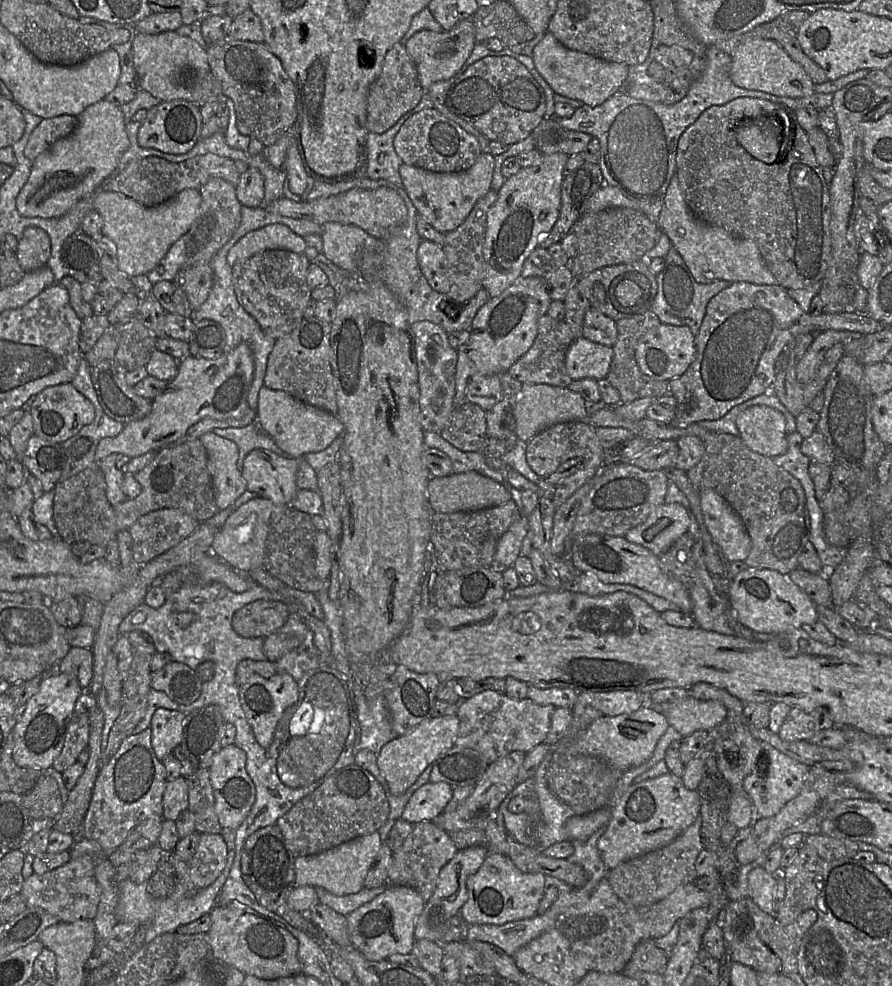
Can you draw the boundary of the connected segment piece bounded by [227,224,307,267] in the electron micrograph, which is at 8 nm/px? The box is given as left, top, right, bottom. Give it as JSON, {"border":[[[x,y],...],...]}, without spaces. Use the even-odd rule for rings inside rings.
{"border":[[[269,224],[243,236],[228,252],[227,263],[232,267],[241,260],[272,249],[302,254],[306,247],[305,239],[284,224]]]}

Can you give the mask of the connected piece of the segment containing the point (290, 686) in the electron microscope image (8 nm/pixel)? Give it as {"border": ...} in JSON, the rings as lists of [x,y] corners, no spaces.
{"border":[[[276,673],[269,678],[252,675],[239,686],[239,699],[257,743],[263,748],[268,748],[273,741],[278,722],[286,710],[298,700],[298,685],[288,674]]]}

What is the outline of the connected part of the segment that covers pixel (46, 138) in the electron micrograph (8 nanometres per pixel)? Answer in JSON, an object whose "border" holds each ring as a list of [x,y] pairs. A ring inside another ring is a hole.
{"border":[[[60,115],[43,118],[30,134],[24,149],[25,156],[34,160],[57,140],[71,134],[77,126],[77,116]]]}

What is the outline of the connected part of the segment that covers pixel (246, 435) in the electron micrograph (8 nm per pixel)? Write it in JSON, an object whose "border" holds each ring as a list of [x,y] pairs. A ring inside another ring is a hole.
{"border":[[[257,421],[244,427],[215,428],[215,434],[227,438],[236,443],[239,449],[237,468],[241,472],[245,457],[254,449],[271,450],[277,455],[291,458],[289,454],[279,448],[274,440],[262,431]]]}

